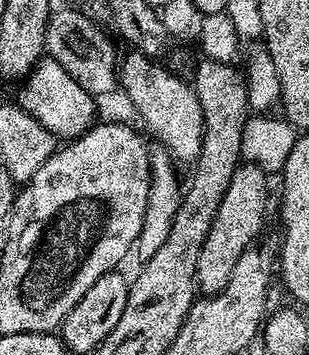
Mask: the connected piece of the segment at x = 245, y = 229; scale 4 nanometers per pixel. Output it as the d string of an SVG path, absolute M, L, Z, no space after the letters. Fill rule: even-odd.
M252 161L242 162L231 177L231 185L227 185L227 193L223 193L223 201L219 201L219 209L215 213L215 221L211 221L211 229L199 249L197 258L197 287L205 295L215 295L231 281L231 269L239 262L239 257L258 238L257 234L265 227L265 210L269 207L270 176Z

